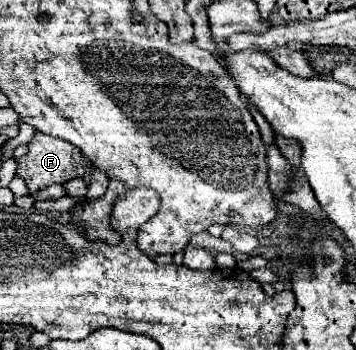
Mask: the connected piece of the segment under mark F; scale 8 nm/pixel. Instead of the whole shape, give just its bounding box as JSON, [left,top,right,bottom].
[18,132,90,194]

